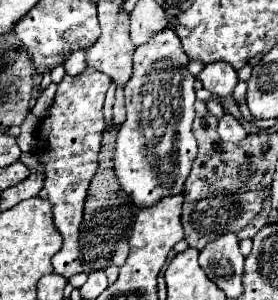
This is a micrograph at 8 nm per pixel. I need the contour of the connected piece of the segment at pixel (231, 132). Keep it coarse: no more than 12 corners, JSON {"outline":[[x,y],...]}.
{"outline":[[232,114],[218,122],[218,134],[226,142],[246,138],[244,126]]}

